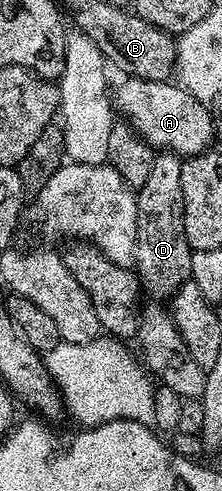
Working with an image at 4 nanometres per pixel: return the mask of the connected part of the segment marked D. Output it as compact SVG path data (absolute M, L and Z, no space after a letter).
M161 151L156 154L151 163L151 171L147 174L147 183L143 183L136 190L137 195L137 246L135 247L135 272L140 285L145 293L153 301L165 301L168 302L172 298L173 294L177 292L177 288L180 285L184 285L186 281L191 278L191 255L193 250L190 249L187 243L187 235L183 231L183 167L181 166L182 158L178 157L176 153L171 153L168 151Z

